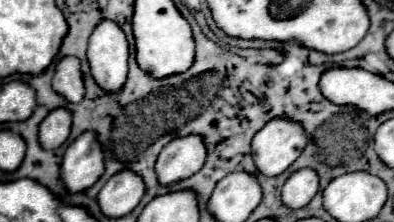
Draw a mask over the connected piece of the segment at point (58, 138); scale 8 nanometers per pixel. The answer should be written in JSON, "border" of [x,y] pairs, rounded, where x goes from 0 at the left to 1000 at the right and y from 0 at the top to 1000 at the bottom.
{"border":[[[170,491],[129,500],[99,563],[99,635],[109,671],[155,662],[180,590],[180,509]]]}

